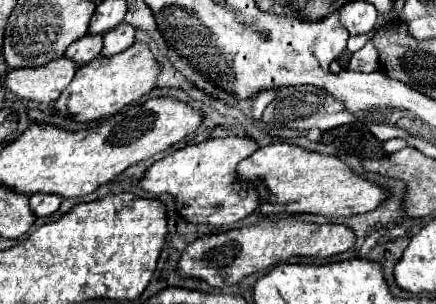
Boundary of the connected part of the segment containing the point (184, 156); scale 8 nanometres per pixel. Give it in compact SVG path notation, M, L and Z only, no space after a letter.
M237 135L187 145L153 163L139 185L153 195L163 193L175 195L179 203L177 211L191 223L205 223L209 227L233 225L251 215L253 211L257 211L261 203L257 191L241 197L239 189L235 189L239 161L247 159L247 155L253 155L257 149L259 143L253 137L237 137Z

